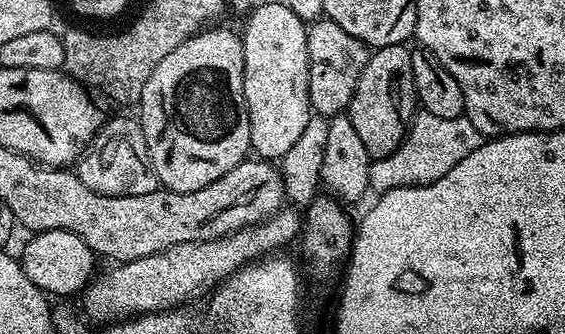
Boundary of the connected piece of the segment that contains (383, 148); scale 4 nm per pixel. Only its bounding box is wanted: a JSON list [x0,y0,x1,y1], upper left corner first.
[349,45,417,159]

